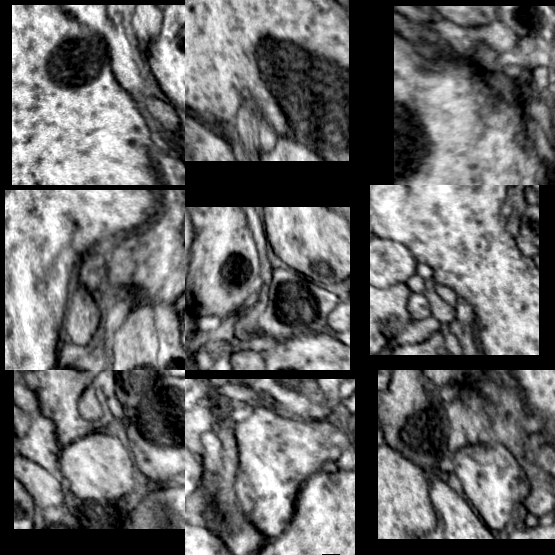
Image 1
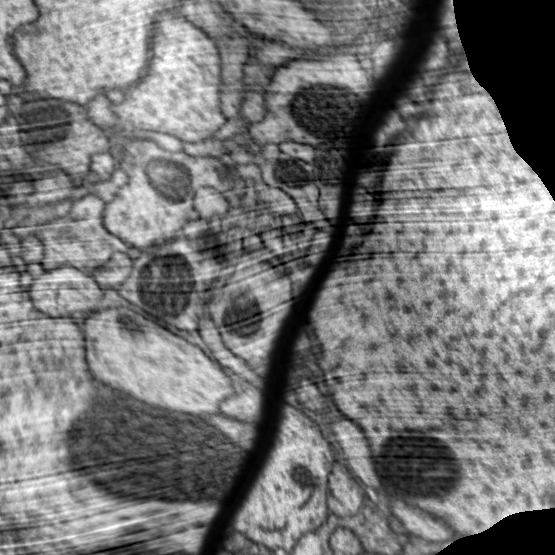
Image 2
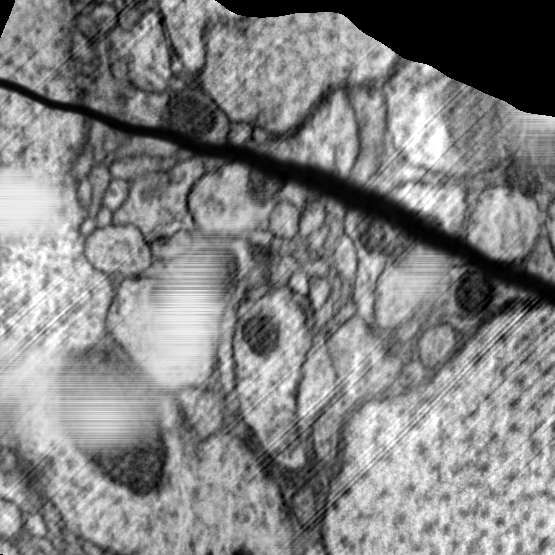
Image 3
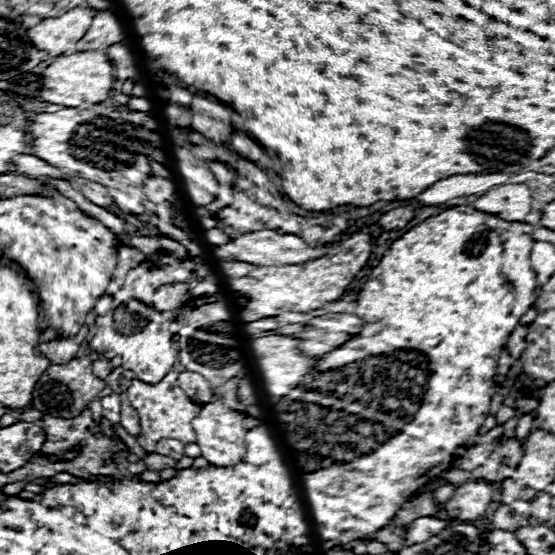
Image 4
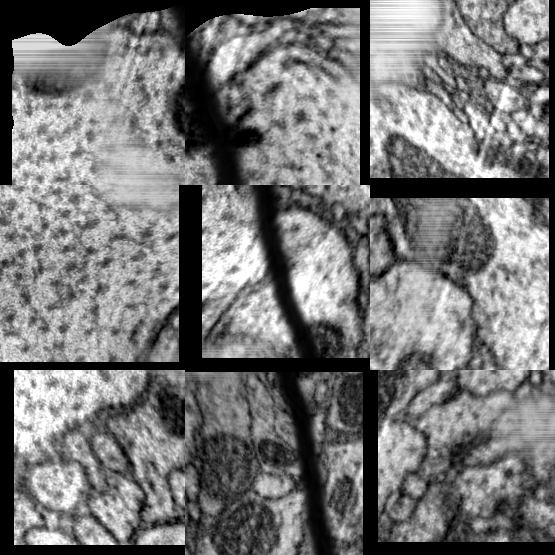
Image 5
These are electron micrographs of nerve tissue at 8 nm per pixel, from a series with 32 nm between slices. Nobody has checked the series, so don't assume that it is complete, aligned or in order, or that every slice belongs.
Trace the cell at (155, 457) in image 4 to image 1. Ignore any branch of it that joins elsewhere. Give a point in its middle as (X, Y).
(444, 312)

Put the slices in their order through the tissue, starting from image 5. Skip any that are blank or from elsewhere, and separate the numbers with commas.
5, 1, 3, 2, 4

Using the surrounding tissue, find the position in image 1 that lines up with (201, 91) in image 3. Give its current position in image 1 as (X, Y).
(422, 465)

